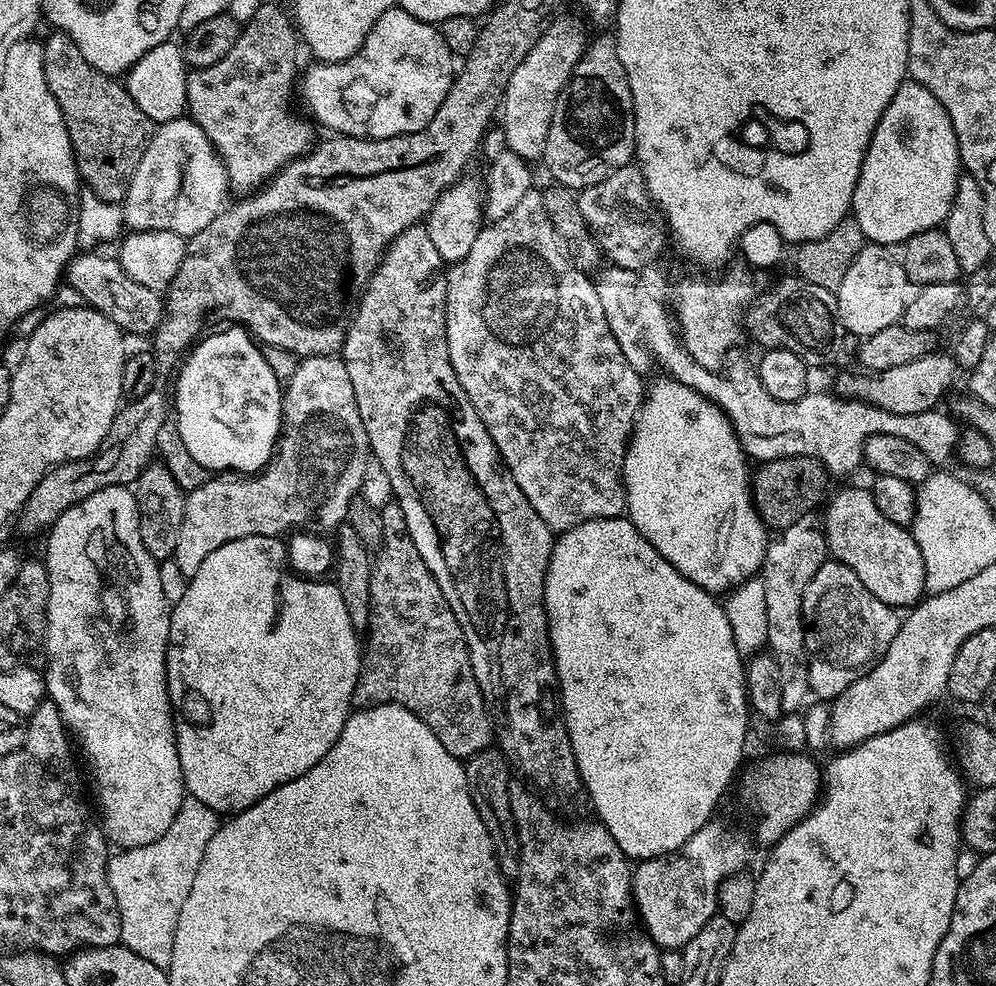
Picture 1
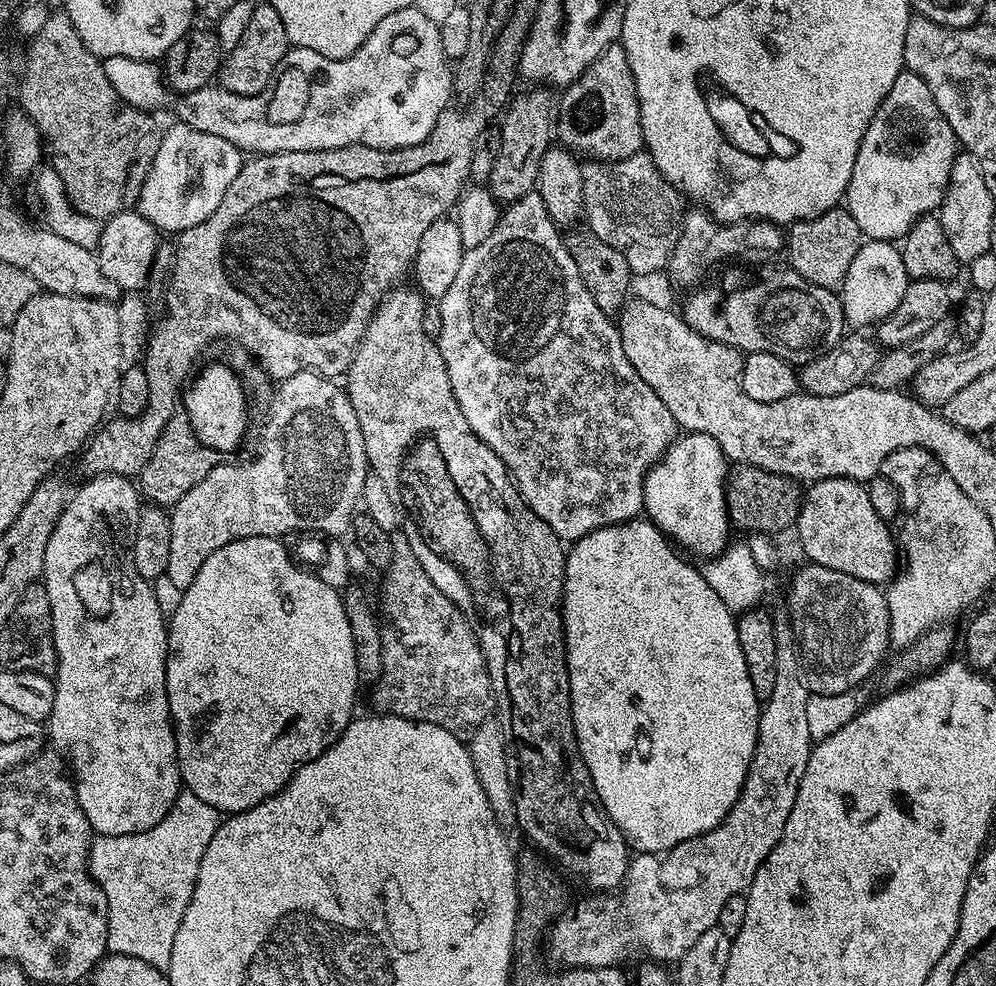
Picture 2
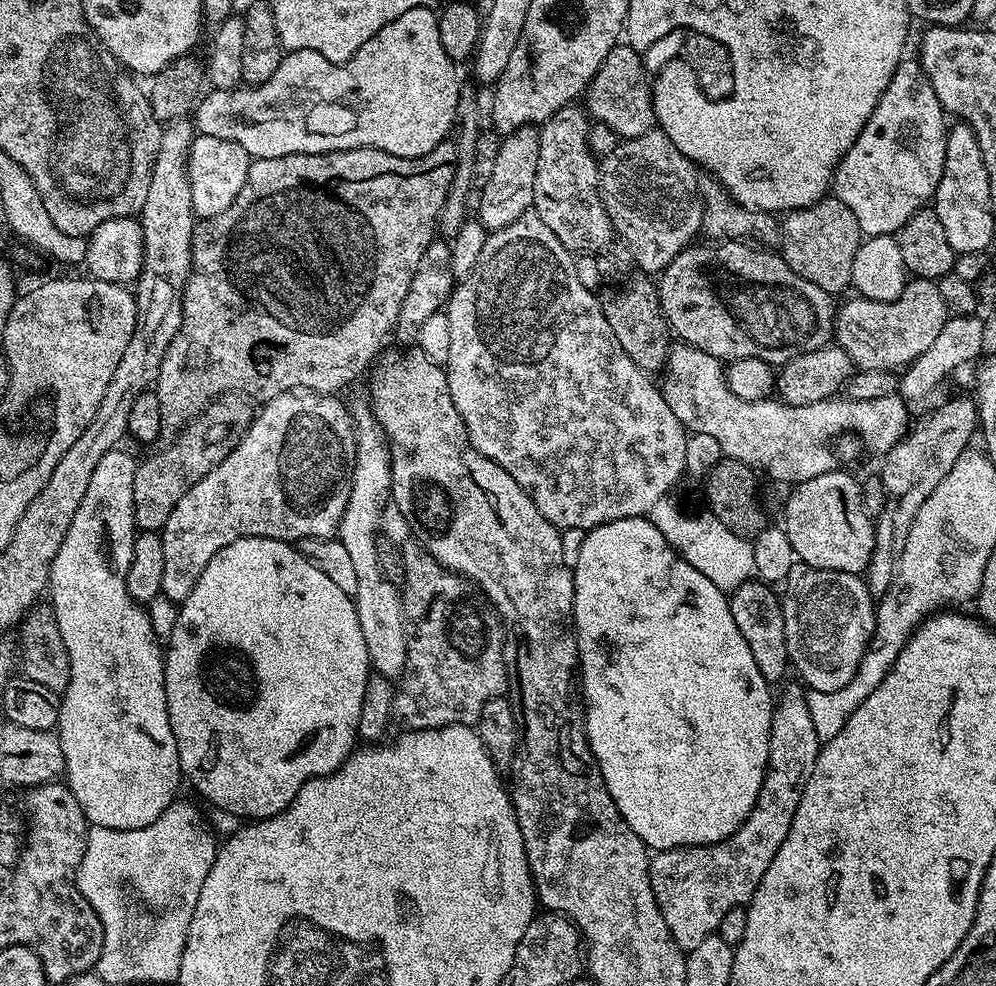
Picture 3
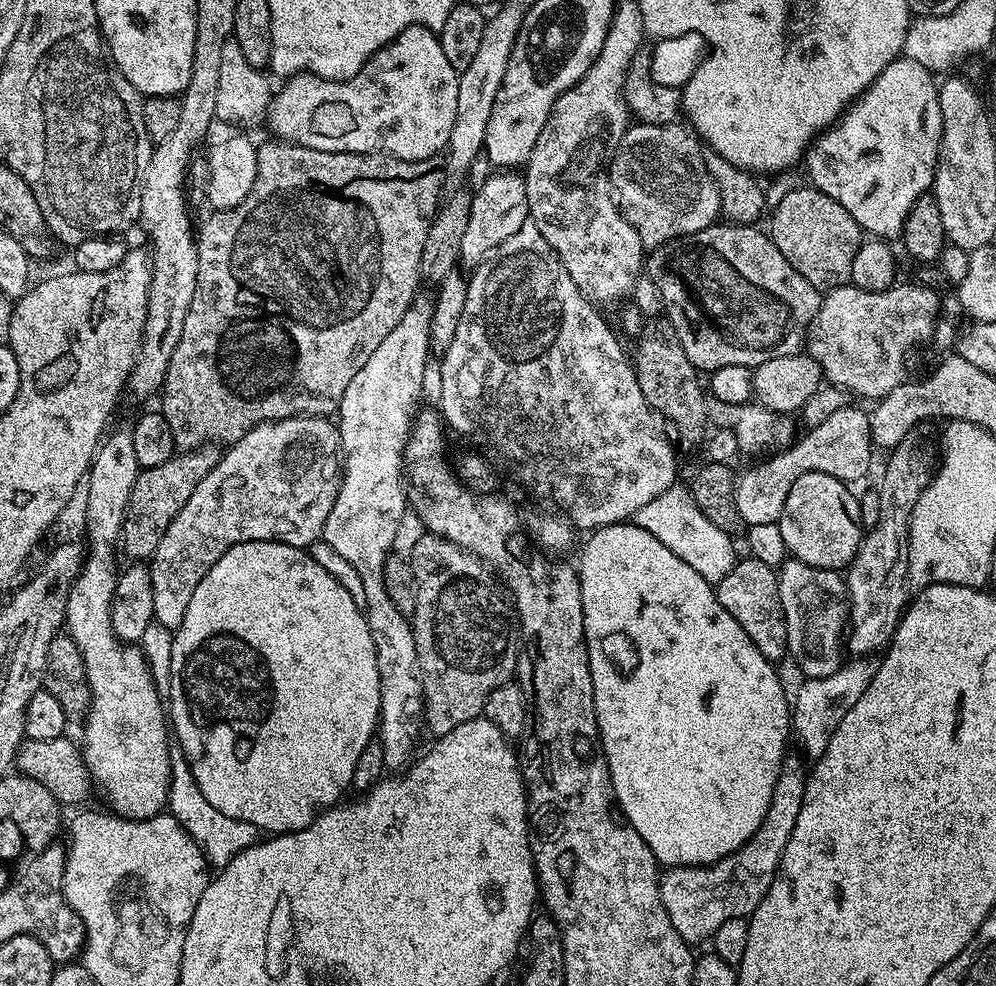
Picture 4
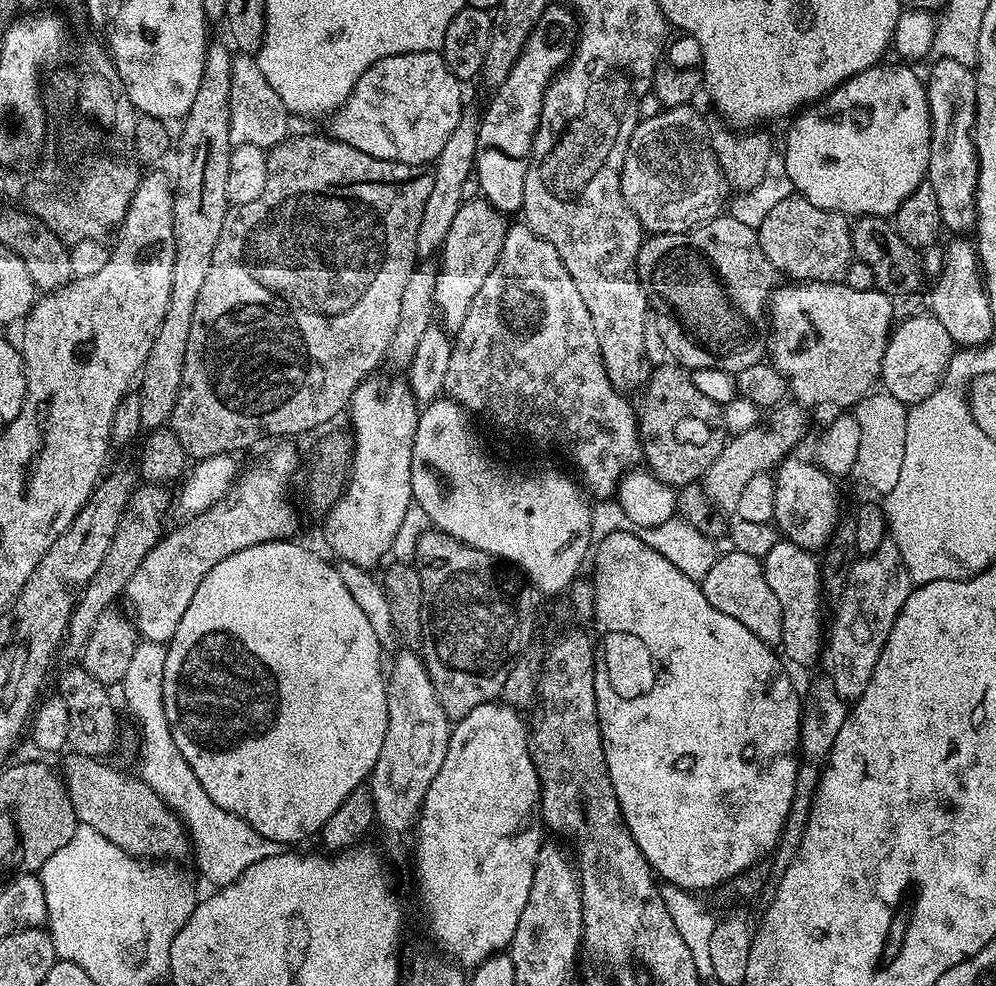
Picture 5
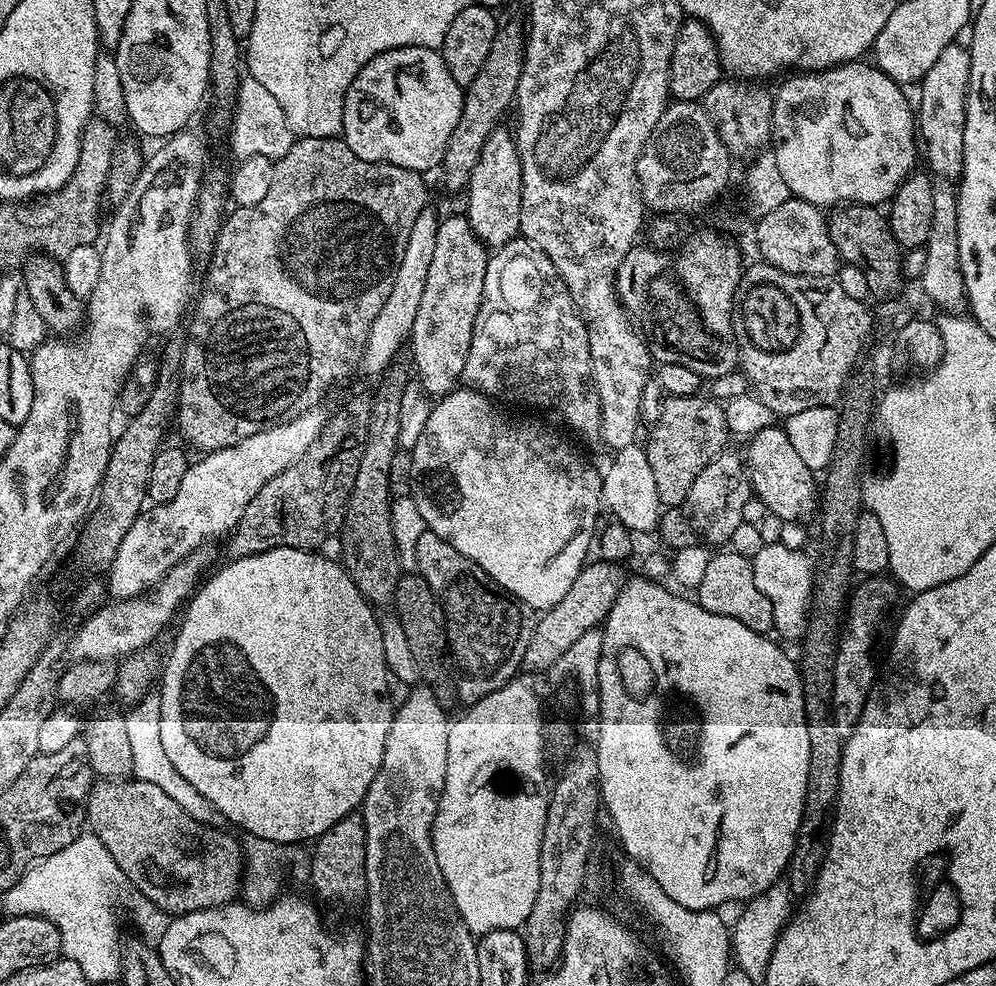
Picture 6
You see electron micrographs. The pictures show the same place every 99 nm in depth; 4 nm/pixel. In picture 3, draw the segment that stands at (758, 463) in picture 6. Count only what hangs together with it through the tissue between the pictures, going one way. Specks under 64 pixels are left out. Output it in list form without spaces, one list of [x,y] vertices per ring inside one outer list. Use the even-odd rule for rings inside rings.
[[[833,470],[795,485],[789,492],[792,493],[784,504],[782,529],[790,540],[795,559],[831,572],[867,573],[874,554],[876,526],[864,509],[861,481],[848,472]]]

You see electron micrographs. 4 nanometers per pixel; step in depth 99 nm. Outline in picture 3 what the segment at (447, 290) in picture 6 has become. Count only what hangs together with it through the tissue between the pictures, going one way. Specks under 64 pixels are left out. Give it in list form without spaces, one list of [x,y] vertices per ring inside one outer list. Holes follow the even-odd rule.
[[[535,127],[520,128],[517,132],[507,133],[501,140],[504,141],[492,160],[492,173],[480,196],[478,219],[488,230],[510,226],[510,222],[522,218],[522,214],[532,208],[534,178],[538,174],[540,134]]]

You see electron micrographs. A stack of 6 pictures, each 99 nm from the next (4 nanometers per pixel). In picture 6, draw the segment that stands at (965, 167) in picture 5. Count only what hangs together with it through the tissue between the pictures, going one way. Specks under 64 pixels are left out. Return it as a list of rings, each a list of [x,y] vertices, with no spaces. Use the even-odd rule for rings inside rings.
[[[960,42],[942,50],[934,66],[919,81],[920,108],[915,113],[922,154],[928,158],[931,171],[940,178],[958,178],[962,174],[962,134],[966,122],[966,102],[970,82],[970,54]]]

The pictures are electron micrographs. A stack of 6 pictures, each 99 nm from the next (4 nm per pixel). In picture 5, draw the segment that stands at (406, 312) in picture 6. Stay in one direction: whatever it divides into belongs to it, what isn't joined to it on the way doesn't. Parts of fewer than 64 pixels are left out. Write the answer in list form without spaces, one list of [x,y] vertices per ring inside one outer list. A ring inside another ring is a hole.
[[[471,110],[465,111],[460,117],[458,126],[454,126],[454,134],[450,134],[446,146],[442,146],[442,154],[434,162],[434,187],[430,189],[430,198],[426,198],[422,222],[418,222],[416,250],[421,257],[430,258],[439,253],[446,234],[450,231],[450,225],[454,223],[454,214],[458,214],[460,205],[466,199],[464,183],[467,180],[471,181],[474,176],[479,125],[480,116]]]

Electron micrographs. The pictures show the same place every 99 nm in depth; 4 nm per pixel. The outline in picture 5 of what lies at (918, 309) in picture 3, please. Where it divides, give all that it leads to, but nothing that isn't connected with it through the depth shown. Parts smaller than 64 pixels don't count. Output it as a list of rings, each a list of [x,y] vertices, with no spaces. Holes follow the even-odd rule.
[[[846,282],[786,284],[770,304],[772,336],[770,332],[766,352],[772,367],[788,381],[791,399],[804,408],[833,404],[836,410],[851,409],[881,379],[883,355],[896,316],[893,297],[879,290],[852,289]]]

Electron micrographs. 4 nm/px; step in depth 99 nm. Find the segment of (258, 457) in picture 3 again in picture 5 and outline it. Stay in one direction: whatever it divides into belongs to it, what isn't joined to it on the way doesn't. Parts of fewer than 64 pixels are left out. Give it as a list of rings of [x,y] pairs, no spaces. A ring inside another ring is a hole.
[[[280,442],[276,449],[265,460],[257,462],[253,468],[248,468],[239,473],[238,479],[227,494],[214,506],[205,512],[195,513],[185,524],[180,524],[172,533],[169,531],[156,545],[142,558],[142,566],[134,570],[134,578],[130,578],[126,589],[126,600],[132,603],[131,615],[137,633],[145,640],[153,640],[162,645],[167,645],[178,630],[178,622],[182,622],[182,614],[186,614],[186,606],[190,606],[190,598],[194,598],[194,590],[222,562],[222,558],[230,558],[238,550],[246,550],[250,546],[265,544],[271,540],[287,540],[295,537],[295,532],[300,528],[300,516],[292,509],[288,501],[288,479],[299,473],[302,468],[302,456],[296,453],[295,443]]]

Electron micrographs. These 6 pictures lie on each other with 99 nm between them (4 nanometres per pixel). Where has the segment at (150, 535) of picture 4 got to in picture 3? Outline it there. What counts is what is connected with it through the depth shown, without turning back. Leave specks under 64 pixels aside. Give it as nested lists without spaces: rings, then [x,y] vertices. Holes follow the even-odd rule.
[[[240,391],[222,394],[189,421],[179,435],[164,446],[162,452],[154,453],[149,460],[141,459],[132,483],[137,529],[159,533],[182,495],[233,452],[237,442],[255,420],[255,413],[255,403]]]

